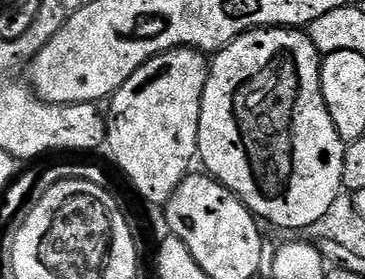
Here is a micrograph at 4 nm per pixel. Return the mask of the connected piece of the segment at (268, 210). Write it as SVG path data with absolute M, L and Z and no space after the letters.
M265 28L251 30L238 36L229 46L215 51L208 68L208 79L200 105L200 127L198 128L198 158L204 161L203 169L216 181L231 190L257 219L269 222L272 226L281 226L284 230L307 231L308 226L321 219L342 193L342 160L346 143L338 136L334 128L334 120L330 120L330 112L326 108L326 100L320 87L320 64L322 55L316 45L308 39L307 33L300 28Z

